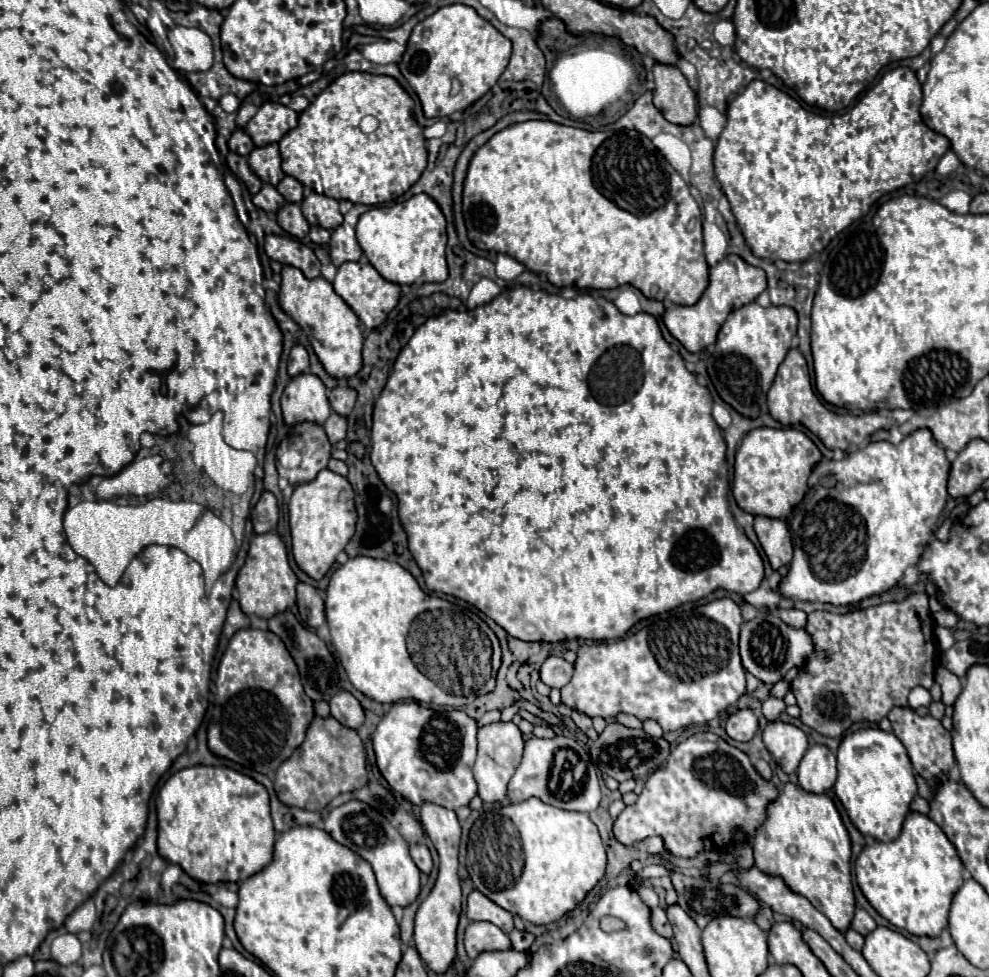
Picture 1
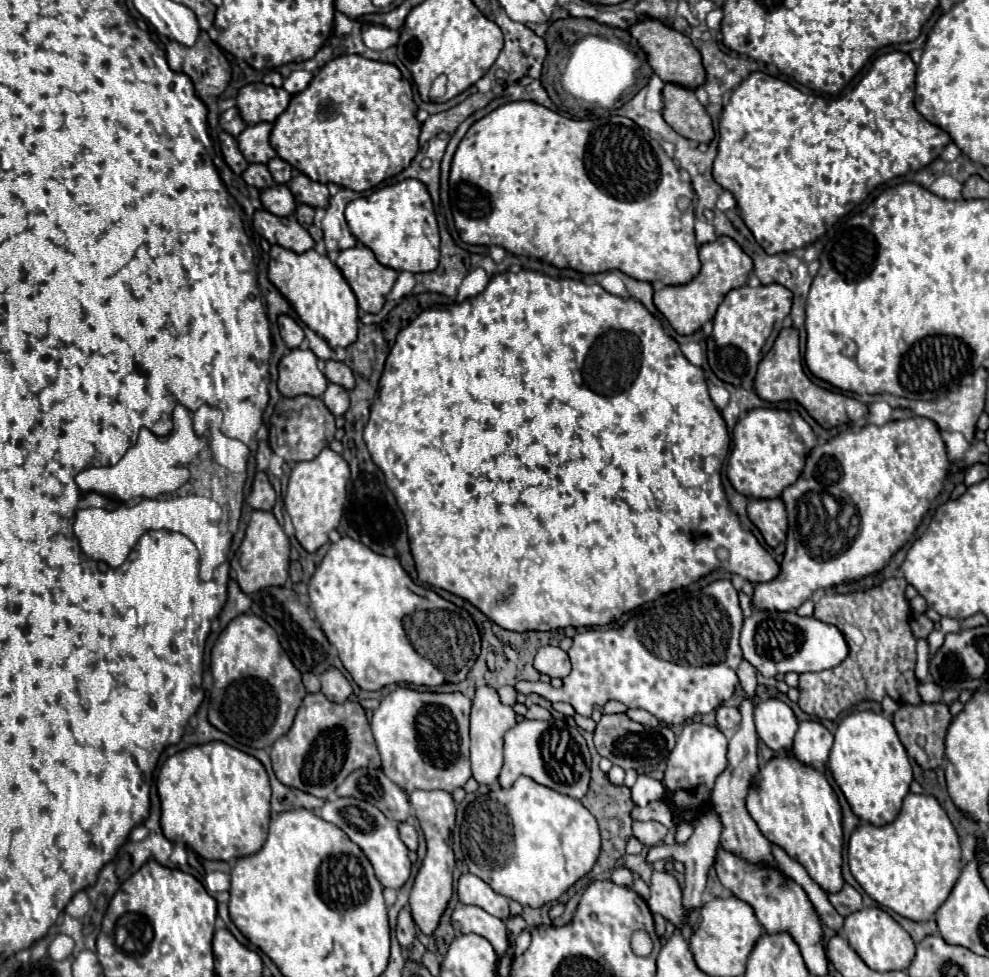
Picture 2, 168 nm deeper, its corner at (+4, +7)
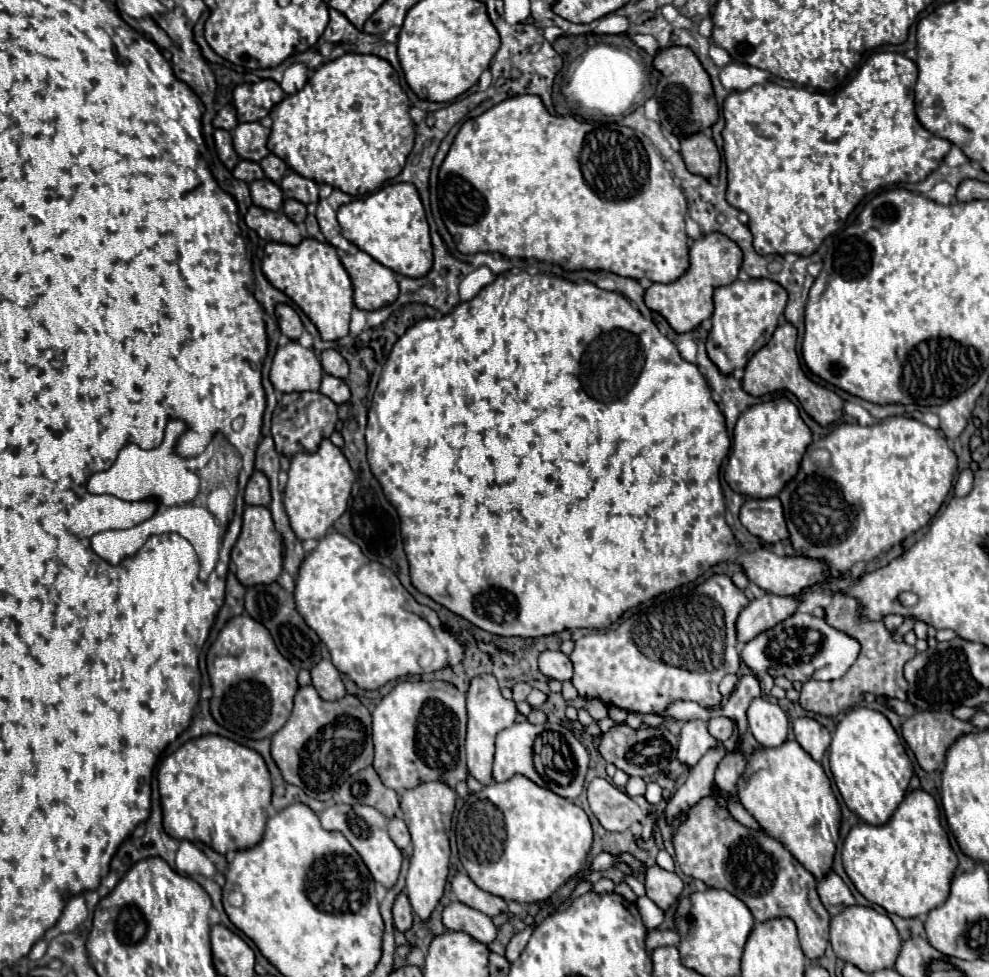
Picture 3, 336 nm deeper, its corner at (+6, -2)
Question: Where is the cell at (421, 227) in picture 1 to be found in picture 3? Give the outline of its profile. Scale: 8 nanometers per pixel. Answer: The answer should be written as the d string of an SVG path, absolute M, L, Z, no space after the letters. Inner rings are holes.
M412 183L386 185L364 199L342 205L338 211L338 223L342 235L350 243L398 275L418 279L432 269L430 227L420 195Z

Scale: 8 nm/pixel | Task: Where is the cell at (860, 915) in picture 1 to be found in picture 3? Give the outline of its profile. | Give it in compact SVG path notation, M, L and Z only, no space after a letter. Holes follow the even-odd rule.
M830 871L824 879L818 881L818 895L832 917L842 913L846 907L856 905L856 899L852 897L848 885L834 871Z

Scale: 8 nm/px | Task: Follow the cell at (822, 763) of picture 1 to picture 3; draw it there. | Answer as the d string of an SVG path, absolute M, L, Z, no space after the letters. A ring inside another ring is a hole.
M800 717L794 721L792 725L796 741L800 743L800 747L814 759L814 761L822 761L826 749L830 747L830 733L826 727L822 727L818 721L810 719L810 717Z

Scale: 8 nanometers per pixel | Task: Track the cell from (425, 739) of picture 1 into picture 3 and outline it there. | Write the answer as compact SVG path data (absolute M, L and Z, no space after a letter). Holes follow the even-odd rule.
M418 681L418 683L398 683L374 709L372 713L372 737L374 737L374 769L378 773L378 777L382 779L382 783L390 789L394 789L396 793L402 793L406 789L414 789L422 783L430 783L430 781L440 781L446 783L448 787L456 787L460 781L466 781L468 771L466 771L466 751L464 751L464 737L466 737L466 695L460 693L458 689L454 689L454 685L446 685L444 681Z

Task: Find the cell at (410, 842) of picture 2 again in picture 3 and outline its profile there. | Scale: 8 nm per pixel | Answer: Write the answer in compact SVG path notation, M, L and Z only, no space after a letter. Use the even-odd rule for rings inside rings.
M400 817L390 819L390 823L388 823L388 833L390 833L392 841L394 841L400 849L410 847L410 843L412 843L412 839L410 839L410 831L408 831L406 823L404 823Z

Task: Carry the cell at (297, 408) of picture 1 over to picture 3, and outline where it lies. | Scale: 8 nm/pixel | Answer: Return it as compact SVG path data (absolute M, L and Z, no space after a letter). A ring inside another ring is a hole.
M290 341L278 349L270 369L270 381L280 393L318 391L322 375L324 371L314 351L302 347L298 341Z

